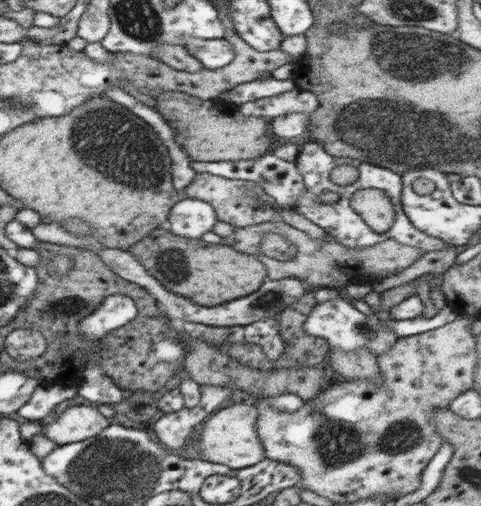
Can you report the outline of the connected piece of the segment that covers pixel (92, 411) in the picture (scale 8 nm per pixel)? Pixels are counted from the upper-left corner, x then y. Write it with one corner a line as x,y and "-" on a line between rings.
70,406
63,410
59,416
54,416
55,420
49,420
47,426
43,428
44,436
55,445
72,444
97,436
105,426
109,426
109,420
103,418
96,408
89,406

